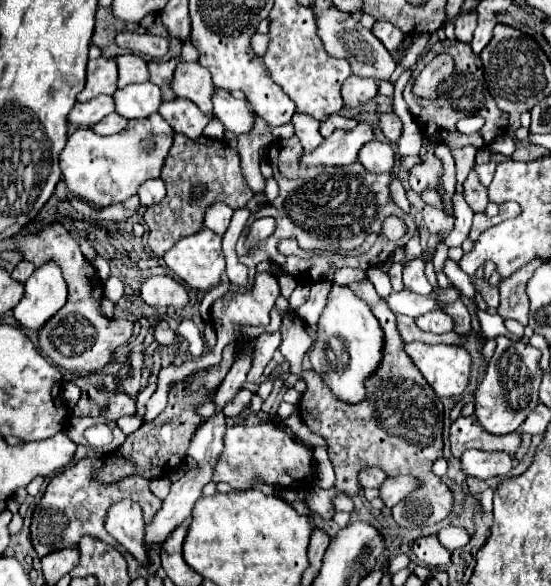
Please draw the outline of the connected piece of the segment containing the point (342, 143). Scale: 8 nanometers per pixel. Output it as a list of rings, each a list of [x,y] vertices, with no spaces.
[[[361,120],[353,130],[335,130],[325,142],[313,150],[305,152],[301,164],[323,164],[323,166],[345,166],[357,162],[357,154],[363,144],[375,140],[373,128],[369,122]]]

